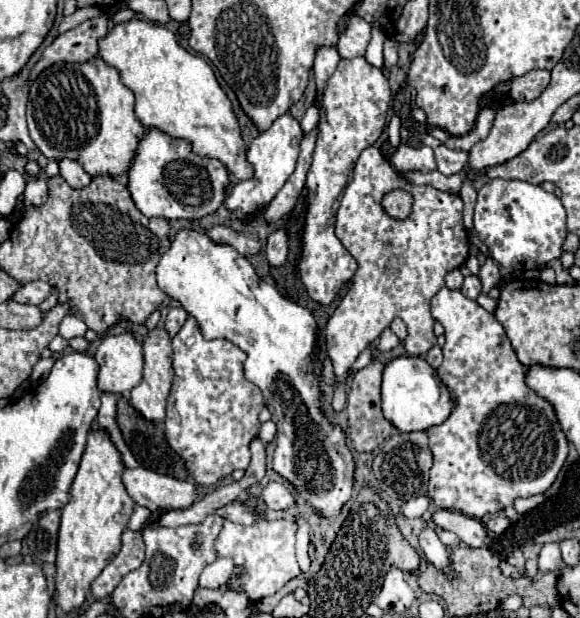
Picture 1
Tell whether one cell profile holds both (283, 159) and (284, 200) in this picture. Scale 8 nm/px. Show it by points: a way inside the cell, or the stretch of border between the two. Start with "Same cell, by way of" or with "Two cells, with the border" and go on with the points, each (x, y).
Two cells, with the border (262, 211), (266, 206), (269, 206), (269, 203), (275, 198), (275, 195), (281, 190), (281, 187), (285, 185), (291, 173), (295, 170), (304, 134)

